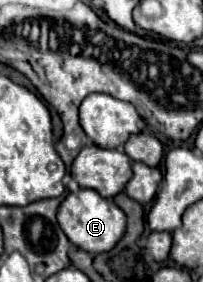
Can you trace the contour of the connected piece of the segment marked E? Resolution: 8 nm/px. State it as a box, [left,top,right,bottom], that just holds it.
[58,189,126,253]

